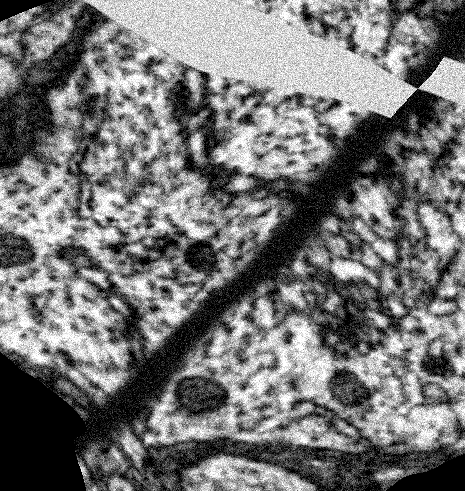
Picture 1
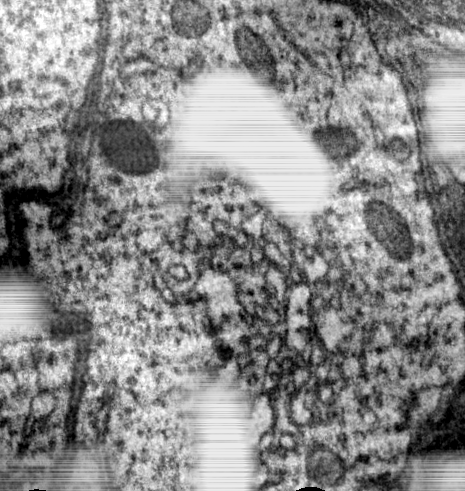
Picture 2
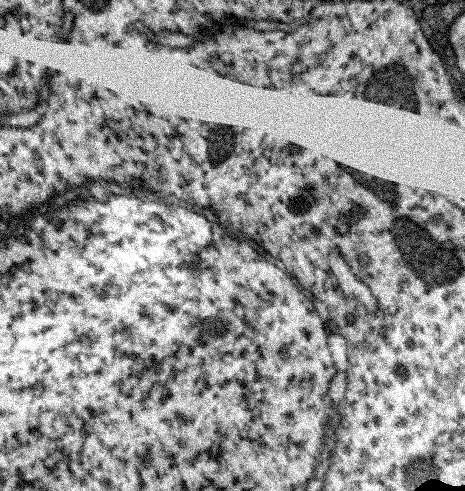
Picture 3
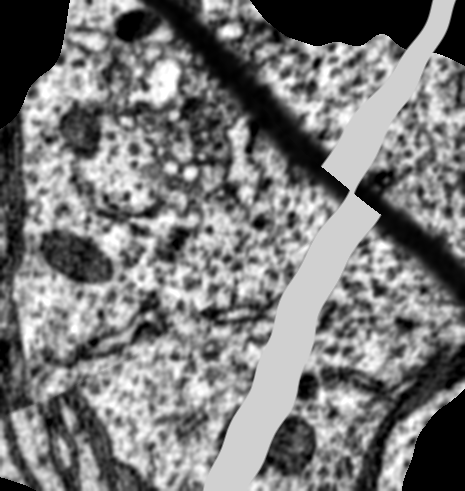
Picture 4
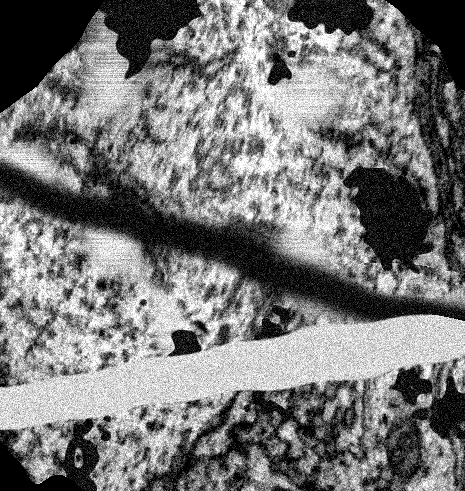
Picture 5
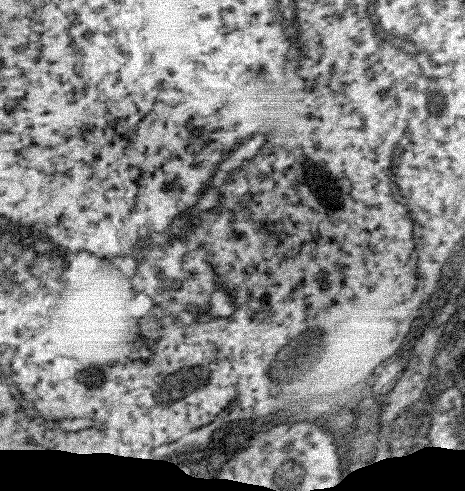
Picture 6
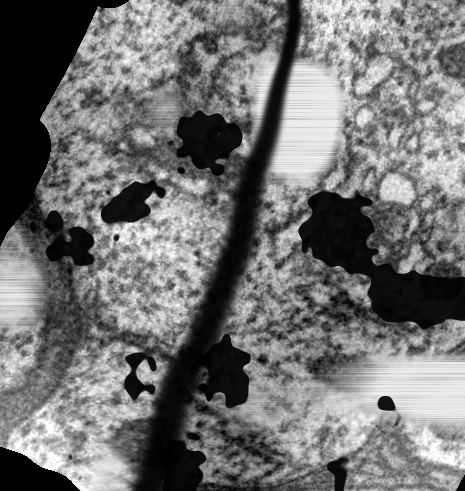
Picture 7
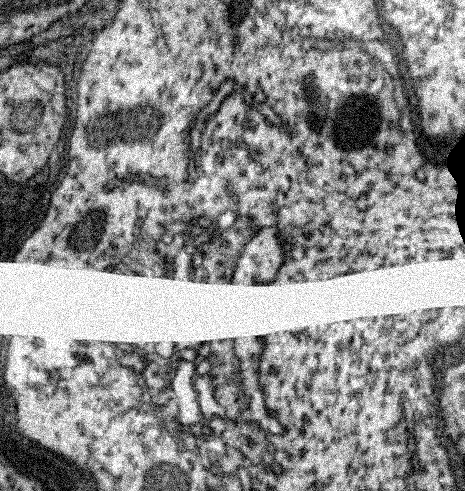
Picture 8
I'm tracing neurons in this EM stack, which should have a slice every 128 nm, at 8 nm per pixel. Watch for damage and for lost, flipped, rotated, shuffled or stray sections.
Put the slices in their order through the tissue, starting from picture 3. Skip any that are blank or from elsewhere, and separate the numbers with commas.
3, 6, 5, 1, 7, 4, 8, 2

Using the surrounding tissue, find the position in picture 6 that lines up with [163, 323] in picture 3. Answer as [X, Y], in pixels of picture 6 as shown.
[150, 98]

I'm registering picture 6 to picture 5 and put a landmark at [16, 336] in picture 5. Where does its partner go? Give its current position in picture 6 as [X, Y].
[2, 36]

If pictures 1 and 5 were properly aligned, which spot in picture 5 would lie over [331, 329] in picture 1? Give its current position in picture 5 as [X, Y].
[353, 404]

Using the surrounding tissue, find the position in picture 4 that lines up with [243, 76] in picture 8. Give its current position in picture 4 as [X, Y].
[232, 320]

